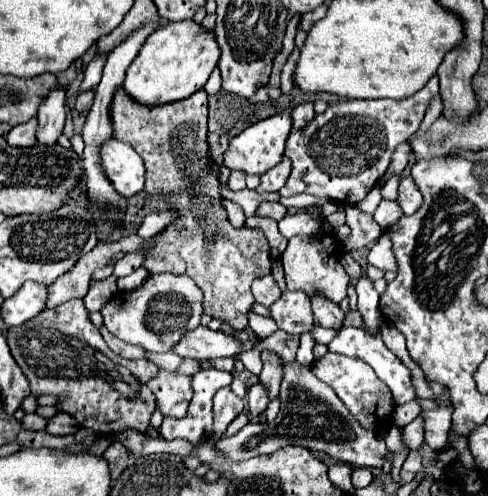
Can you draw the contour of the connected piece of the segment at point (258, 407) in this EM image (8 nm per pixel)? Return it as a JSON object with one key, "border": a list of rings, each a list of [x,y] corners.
{"border":[[[259,381],[255,383],[249,393],[247,393],[247,401],[249,401],[249,415],[251,417],[257,417],[261,411],[265,411],[267,403],[269,403],[269,393],[267,393],[267,387]]]}

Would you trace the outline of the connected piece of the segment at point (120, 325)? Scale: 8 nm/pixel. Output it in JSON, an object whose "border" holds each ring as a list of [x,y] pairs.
{"border":[[[151,273],[139,289],[113,295],[101,313],[105,327],[125,343],[139,345],[153,353],[167,353],[175,349],[185,333],[199,327],[203,315],[201,299],[203,295],[193,279],[175,273]]]}

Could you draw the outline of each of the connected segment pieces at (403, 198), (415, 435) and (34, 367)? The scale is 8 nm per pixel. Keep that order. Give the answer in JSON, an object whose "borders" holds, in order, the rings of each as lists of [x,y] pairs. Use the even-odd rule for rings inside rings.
{"borders":[[[[405,175],[405,177],[401,179],[397,201],[399,201],[401,209],[405,211],[405,215],[413,215],[413,213],[417,213],[417,209],[421,207],[423,195],[421,195],[419,187],[413,183],[413,177],[411,177],[411,175]]],[[[417,417],[415,421],[411,421],[407,427],[403,427],[403,435],[405,435],[405,443],[409,449],[419,449],[421,441],[423,441],[423,417]]],[[[71,299],[53,309],[45,309],[41,315],[29,319],[29,327],[23,325],[17,329],[9,329],[7,343],[9,343],[13,359],[17,361],[17,365],[23,369],[25,377],[29,379],[31,391],[65,397],[61,403],[57,403],[57,409],[73,415],[81,427],[89,427],[101,435],[107,435],[107,433],[113,435],[125,427],[133,427],[139,431],[147,429],[149,417],[155,409],[155,395],[147,387],[147,381],[153,375],[157,375],[157,365],[147,359],[131,361],[131,359],[123,359],[115,355],[107,347],[99,329],[91,323],[89,311],[83,299]]]]}

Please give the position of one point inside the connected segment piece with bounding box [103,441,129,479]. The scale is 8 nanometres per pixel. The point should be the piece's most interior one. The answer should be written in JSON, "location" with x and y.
{"location":[116,454]}

